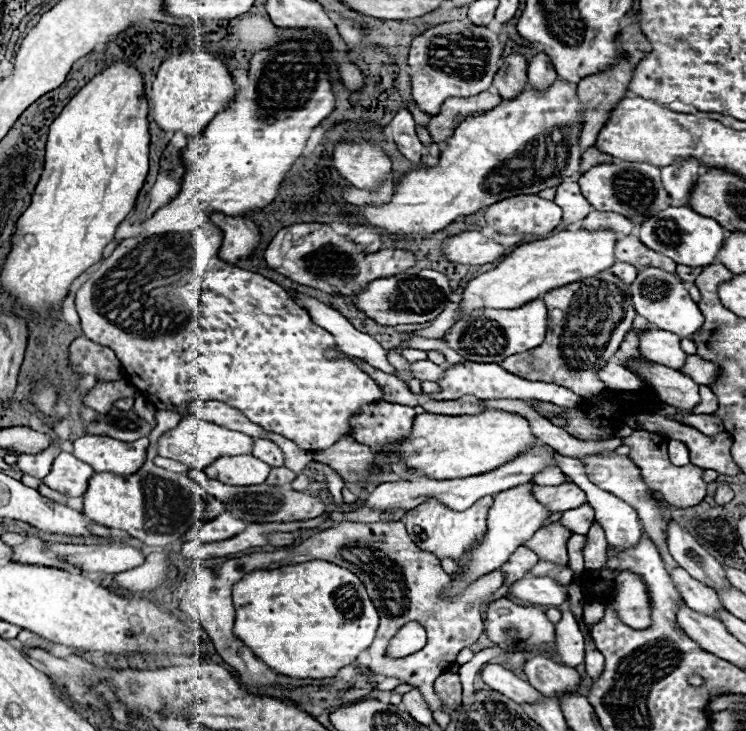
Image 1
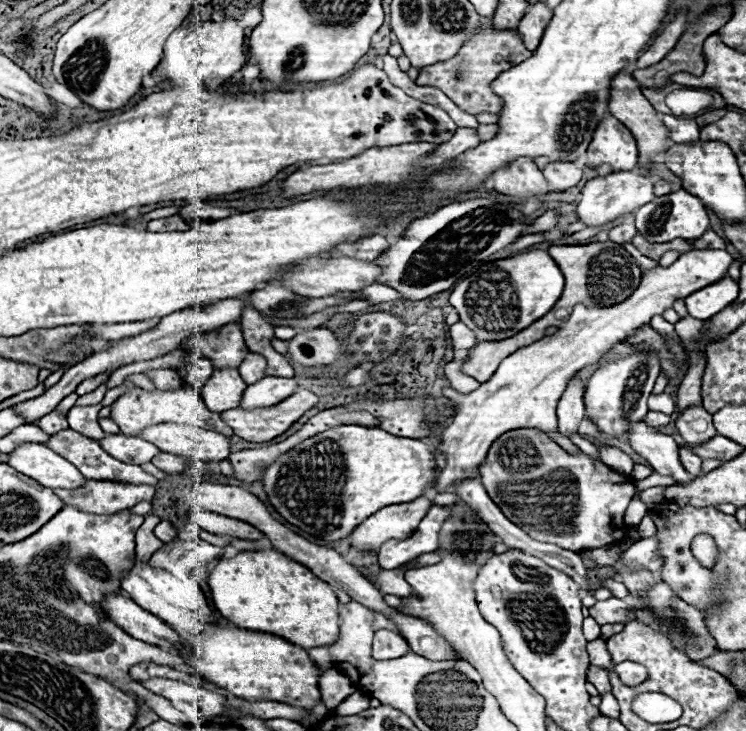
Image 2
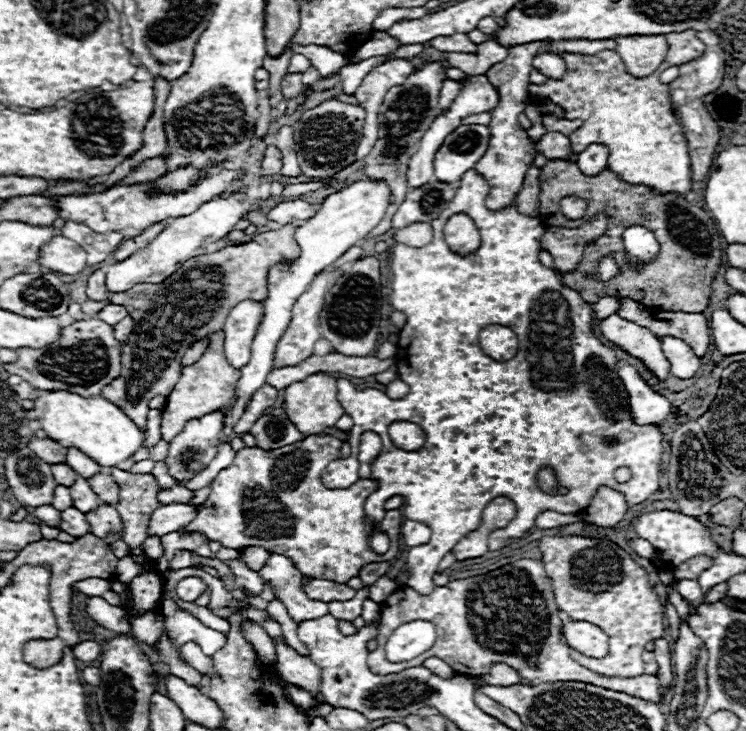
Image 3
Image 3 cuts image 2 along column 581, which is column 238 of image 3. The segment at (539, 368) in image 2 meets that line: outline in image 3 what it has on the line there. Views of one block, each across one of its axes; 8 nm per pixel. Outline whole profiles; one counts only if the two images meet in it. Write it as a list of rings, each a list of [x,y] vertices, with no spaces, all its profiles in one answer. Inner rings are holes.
[[[244,300],[226,318],[224,332],[224,354],[234,368],[242,368],[250,362],[250,346],[262,320],[262,302]]]

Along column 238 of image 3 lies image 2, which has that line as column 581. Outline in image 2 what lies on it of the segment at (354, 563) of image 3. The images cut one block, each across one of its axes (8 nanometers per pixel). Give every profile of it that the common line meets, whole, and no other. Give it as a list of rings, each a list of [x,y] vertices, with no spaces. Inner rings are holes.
[[[520,428],[504,432],[490,446],[486,462],[480,466],[480,478],[490,498],[500,506],[500,510],[508,516],[508,520],[518,524],[534,540],[560,544],[562,548],[572,548],[574,552],[580,552],[608,546],[616,540],[626,538],[628,532],[632,530],[624,522],[624,512],[636,492],[634,480],[630,476],[614,472],[606,464],[592,460],[584,452],[568,454],[542,430]]]

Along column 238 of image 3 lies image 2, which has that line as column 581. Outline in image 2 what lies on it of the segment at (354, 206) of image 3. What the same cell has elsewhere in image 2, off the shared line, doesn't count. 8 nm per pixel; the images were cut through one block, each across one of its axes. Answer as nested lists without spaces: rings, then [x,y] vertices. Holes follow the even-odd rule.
[[[574,374],[558,402],[558,408],[556,408],[558,432],[564,436],[578,430],[578,424],[584,416],[584,400],[582,400],[584,390],[586,390],[586,386],[580,384],[580,380],[576,380],[576,374]]]

